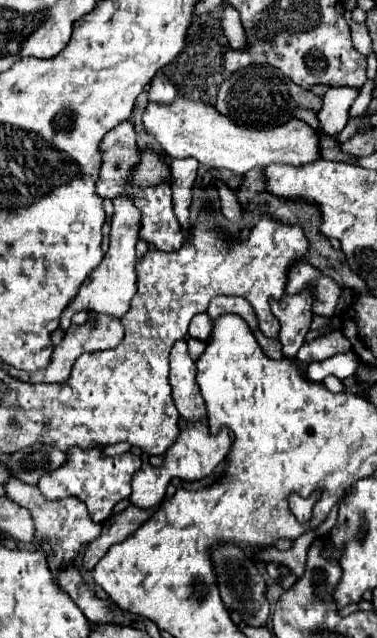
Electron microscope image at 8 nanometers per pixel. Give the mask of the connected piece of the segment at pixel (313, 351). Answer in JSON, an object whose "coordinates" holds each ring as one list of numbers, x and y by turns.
{"coordinates":[[332,332,332,334,326,334,326,336,320,336,312,342,306,342,300,352,298,352,298,358,304,362,304,364,310,364,310,362,320,362,320,360,326,360,334,354,340,354,340,352,350,352,352,346,350,342,342,336,342,332]]}

